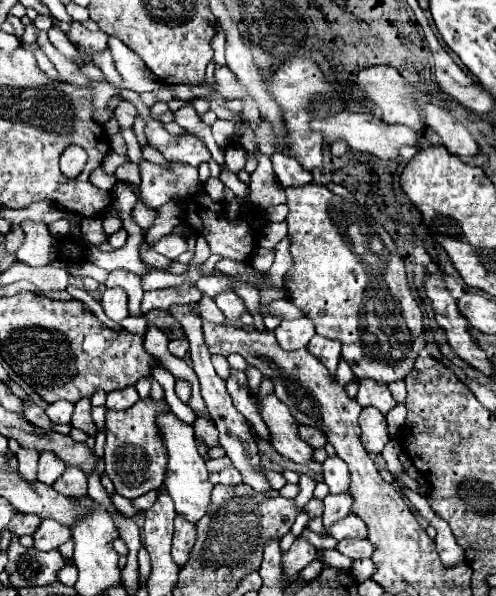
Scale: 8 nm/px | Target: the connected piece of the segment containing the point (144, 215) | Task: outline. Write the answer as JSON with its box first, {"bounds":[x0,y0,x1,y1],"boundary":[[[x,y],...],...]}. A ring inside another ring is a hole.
{"bounds":[128,183,158,231],"boundary":[[[128,183],[130,185],[130,189],[136,193],[136,197],[138,197],[138,201],[136,201],[136,205],[134,205],[134,209],[132,209],[132,219],[146,231],[146,229],[150,229],[152,225],[154,225],[154,221],[156,221],[156,217],[158,217],[158,209],[152,209],[152,207],[144,207],[144,203],[140,203],[140,187],[138,185],[132,185],[132,183]]]}

